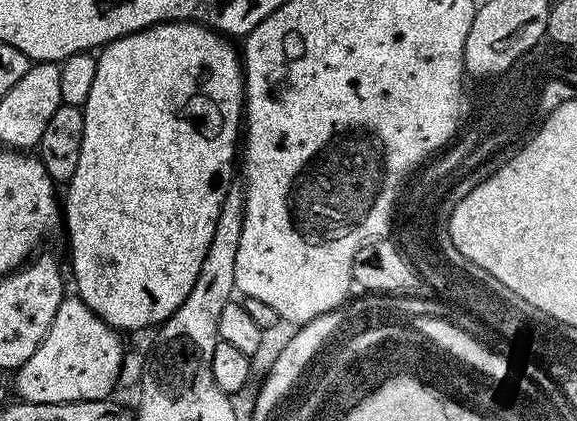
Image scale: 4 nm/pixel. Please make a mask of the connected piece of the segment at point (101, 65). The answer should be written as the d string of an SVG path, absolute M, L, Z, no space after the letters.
M161 21L161 22L160 22L160 24L158 24L158 25L151 25L151 27L150 27L150 28L149 28L149 29L140 29L140 30L139 30L139 31L138 31L138 32L137 32L137 33L131 33L131 34L130 34L130 35L126 35L126 36L125 36L125 37L120 37L120 38L119 38L119 39L117 39L117 41L111 41L111 42L110 42L110 44L108 44L108 45L105 45L105 46L103 46L103 48L101 48L101 49L100 49L100 50L99 50L99 53L98 53L98 56L97 56L97 57L96 57L96 70L95 70L95 71L94 71L94 87L90 87L90 95L89 95L89 96L88 96L88 98L87 98L87 99L86 99L86 103L85 103L85 104L84 104L84 106L83 106L83 107L82 107L82 108L83 108L83 110L84 110L84 130L83 130L83 131L82 131L82 155L78 155L78 167L77 167L77 169L76 169L76 170L75 170L75 171L74 171L74 175L73 175L73 176L72 176L72 177L71 177L71 179L70 179L70 180L69 180L69 181L68 181L68 182L67 182L67 183L66 183L66 189L68 189L68 198L67 198L67 197L66 197L66 196L65 196L65 197L64 197L64 198L63 198L63 201L62 201L62 217L63 217L63 220L64 220L64 221L65 221L65 222L66 222L66 229L67 229L67 225L68 225L68 245L69 245L69 247L70 247L70 248L72 248L72 277L73 277L73 279L74 279L74 280L76 280L76 289L77 289L77 290L76 290L76 289L75 289L75 292L76 292L76 293L77 293L77 294L78 294L78 296L79 296L79 298L80 298L80 300L81 300L81 301L84 301L84 302L85 302L85 303L86 303L86 307L90 307L90 311L94 311L94 312L95 312L95 313L97 313L97 314L98 314L98 316L100 316L100 317L101 317L101 319L103 319L103 321L104 321L104 322L106 322L106 323L107 323L107 325L110 325L110 326L112 326L112 328L113 328L113 329L115 329L115 330L117 330L117 331L125 331L125 330L124 330L124 329L148 329L148 328L150 328L150 327L151 327L151 325L153 325L153 327L159 327L159 326L161 326L161 325L163 325L163 323L164 323L164 321L165 321L165 320L166 320L166 319L170 319L170 315L174 315L174 311L178 311L178 307L182 307L182 299L186 299L186 295L190 295L190 287L194 287L194 279L198 279L198 271L202 271L202 262L204 262L204 261L205 261L205 260L206 260L206 251L210 251L210 239L214 239L214 226L215 226L215 225L217 225L217 224L218 224L218 215L219 215L219 214L220 214L220 212L221 212L221 211L222 211L222 203L223 203L223 202L224 202L224 200L225 200L225 199L226 199L226 195L227 195L227 194L228 194L228 188L229 188L229 187L231 187L231 186L232 186L232 184L233 184L233 183L234 183L234 177L232 177L232 164L234 164L234 163L235 163L235 161L236 161L236 164L237 164L237 161L238 161L238 142L239 142L239 141L240 141L240 140L241 140L241 137L242 137L242 110L243 110L243 109L244 109L244 108L245 108L245 105L246 105L246 90L245 90L245 87L244 87L244 70L243 70L243 68L242 68L242 57L241 57L241 54L240 54L240 53L239 53L239 52L238 52L238 49L237 49L237 46L236 46L236 49L235 49L235 47L234 47L234 46L232 46L232 45L235 45L235 44L233 44L233 42L232 42L232 41L231 41L231 40L229 40L229 38L227 38L227 37L225 37L225 36L223 36L223 35L221 35L221 34L219 34L219 33L217 33L217 32L216 32L216 30L215 30L215 29L209 29L209 28L208 28L208 26L207 26L207 25L200 25L200 24L198 24L198 23L197 23L197 22L196 22L196 21Z

